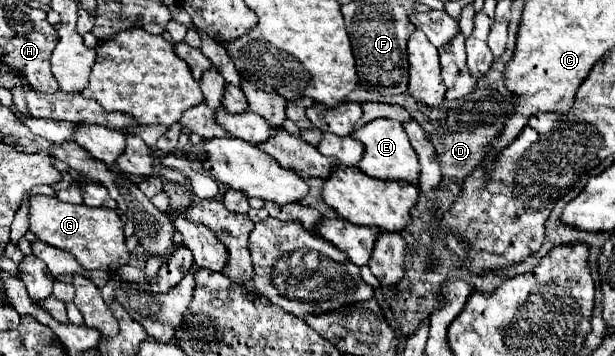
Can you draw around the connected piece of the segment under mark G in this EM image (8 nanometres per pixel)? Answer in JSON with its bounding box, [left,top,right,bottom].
[30,196,130,272]

